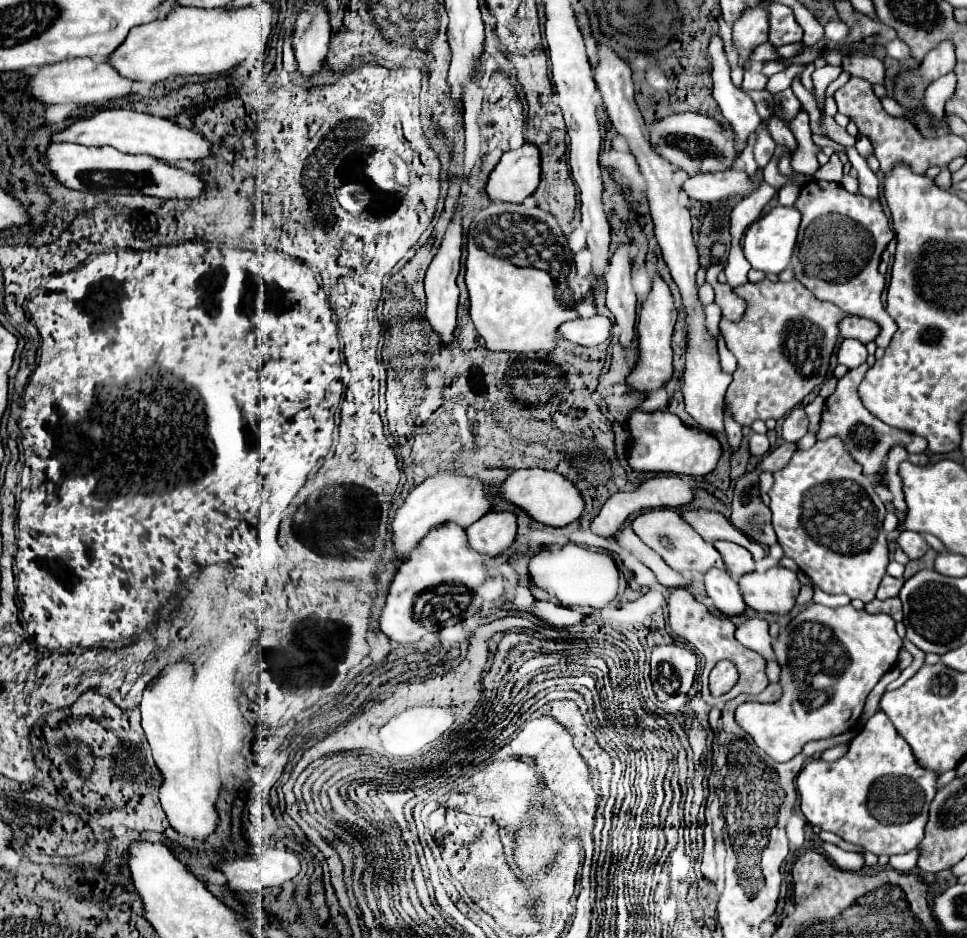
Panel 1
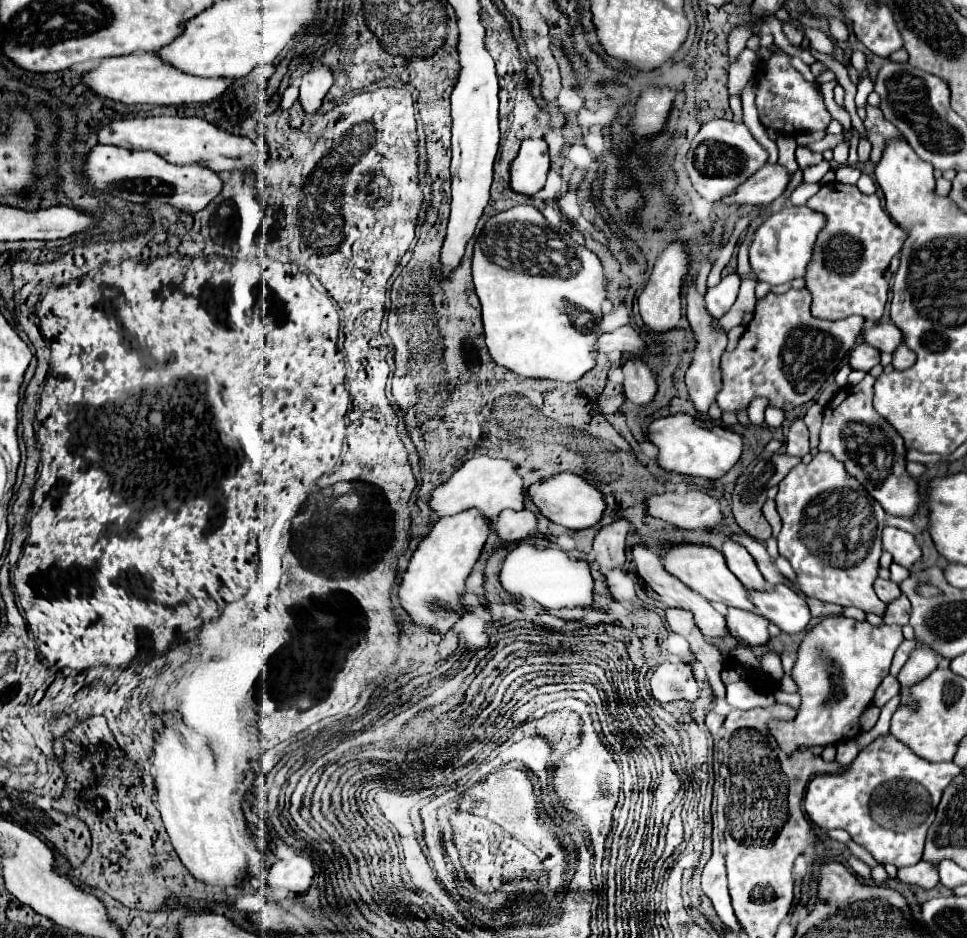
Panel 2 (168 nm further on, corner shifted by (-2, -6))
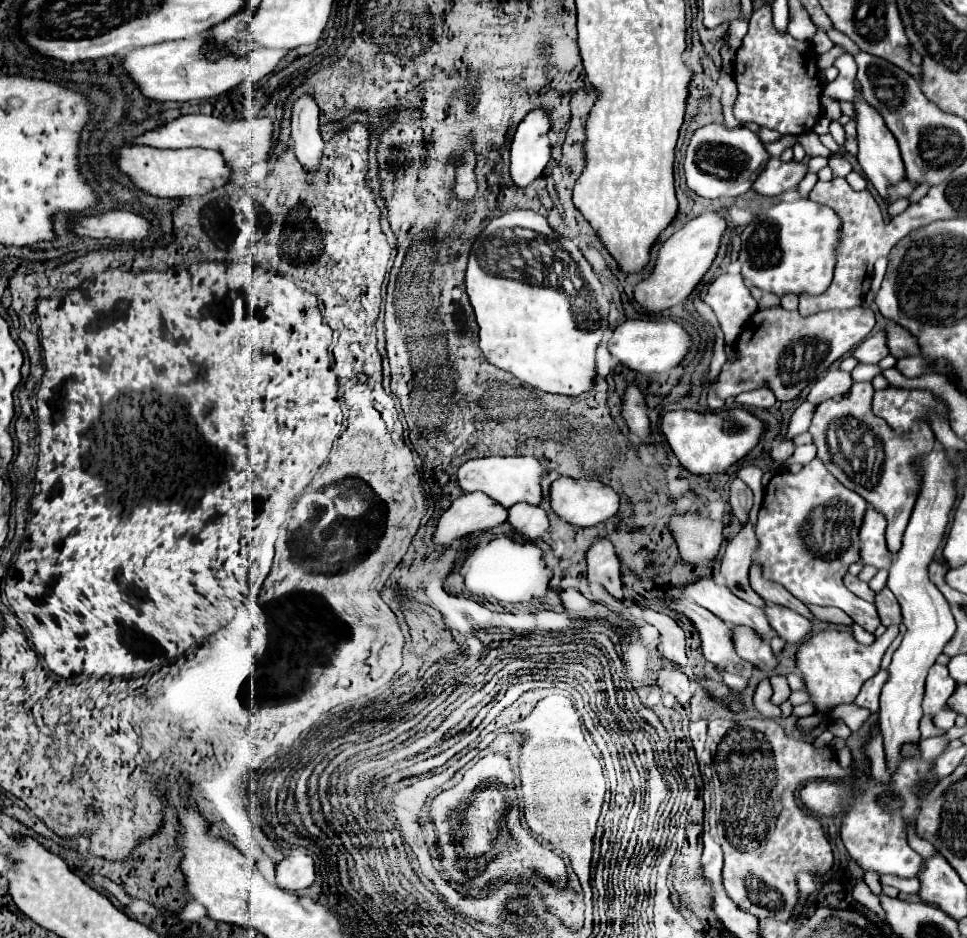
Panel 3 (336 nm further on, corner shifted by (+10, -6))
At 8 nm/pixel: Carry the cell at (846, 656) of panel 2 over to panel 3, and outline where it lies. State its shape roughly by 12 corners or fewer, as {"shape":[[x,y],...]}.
{"shape":[[889,626],[873,646],[849,632],[823,630],[797,650],[811,700],[801,718],[811,732],[823,710],[849,704],[879,672],[897,638]]}

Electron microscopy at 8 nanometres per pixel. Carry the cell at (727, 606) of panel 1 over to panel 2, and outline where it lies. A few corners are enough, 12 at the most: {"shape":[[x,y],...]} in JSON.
{"shape":[[727,608],[731,636],[747,646],[769,640],[769,620]]}

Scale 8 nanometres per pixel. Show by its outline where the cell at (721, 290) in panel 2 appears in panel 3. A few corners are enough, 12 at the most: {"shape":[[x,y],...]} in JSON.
{"shape":[[721,274],[709,284],[727,344],[735,344],[757,312],[741,274]]}

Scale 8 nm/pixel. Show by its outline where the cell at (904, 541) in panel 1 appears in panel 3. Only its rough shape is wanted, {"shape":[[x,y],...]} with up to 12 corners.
{"shape":[[867,508],[859,530],[861,560],[887,570],[885,516]]}

